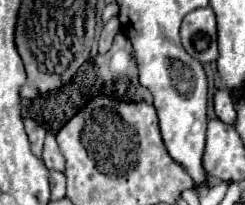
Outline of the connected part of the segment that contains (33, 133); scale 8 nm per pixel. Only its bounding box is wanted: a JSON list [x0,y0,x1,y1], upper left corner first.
[24,118,46,159]

